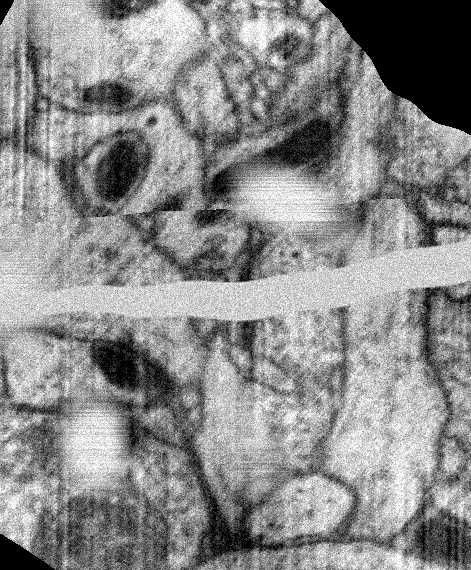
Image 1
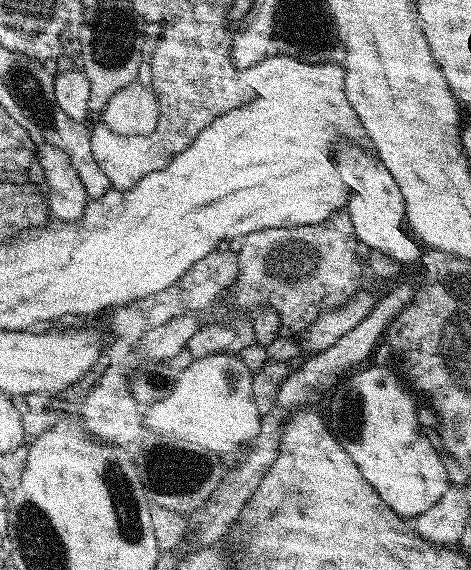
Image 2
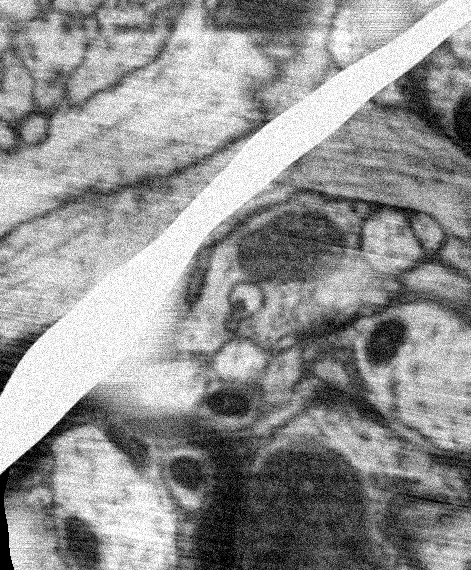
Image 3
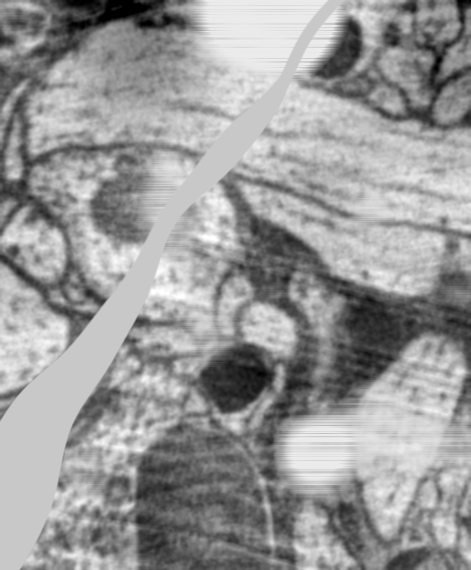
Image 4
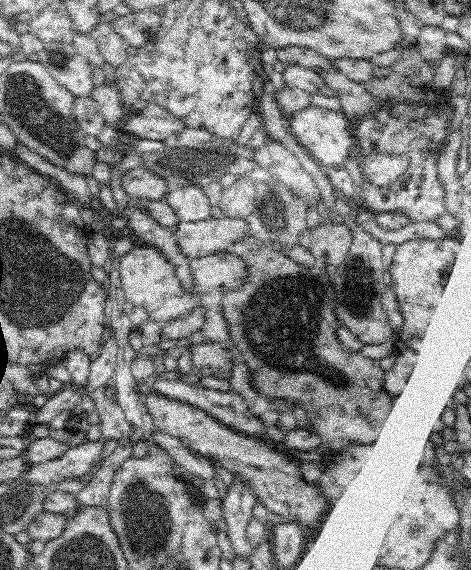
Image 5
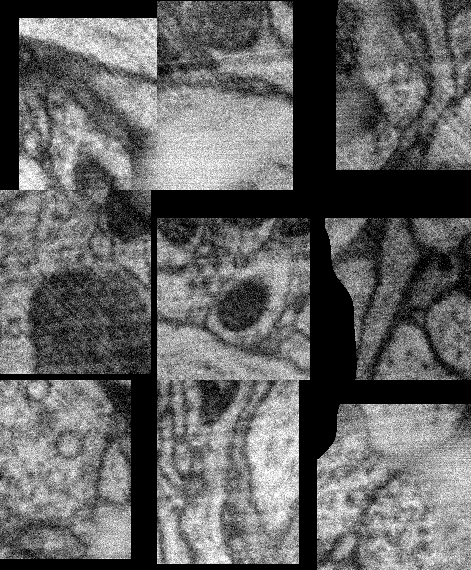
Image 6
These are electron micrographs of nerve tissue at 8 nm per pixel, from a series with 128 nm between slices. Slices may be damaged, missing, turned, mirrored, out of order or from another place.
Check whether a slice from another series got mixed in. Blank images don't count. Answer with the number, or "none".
5

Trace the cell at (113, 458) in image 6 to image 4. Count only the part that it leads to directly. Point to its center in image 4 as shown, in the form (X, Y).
(235, 292)

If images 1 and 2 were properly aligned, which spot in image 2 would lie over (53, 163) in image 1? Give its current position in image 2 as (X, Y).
(210, 534)

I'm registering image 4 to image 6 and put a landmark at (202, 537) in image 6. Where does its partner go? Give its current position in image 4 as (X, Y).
(319, 515)

